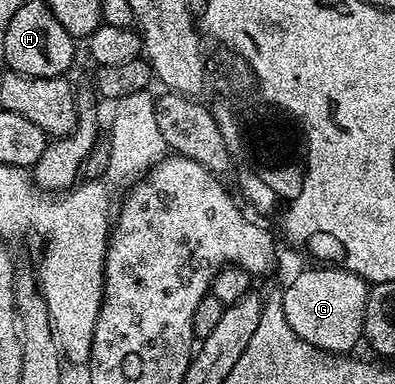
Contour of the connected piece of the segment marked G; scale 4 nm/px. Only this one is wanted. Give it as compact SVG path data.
M317 267L321 269L305 269L280 294L283 303L283 315L287 315L287 323L291 331L308 345L314 345L322 353L330 355L349 355L357 344L362 344L365 336L365 312L370 286L362 277L346 269L336 267Z

